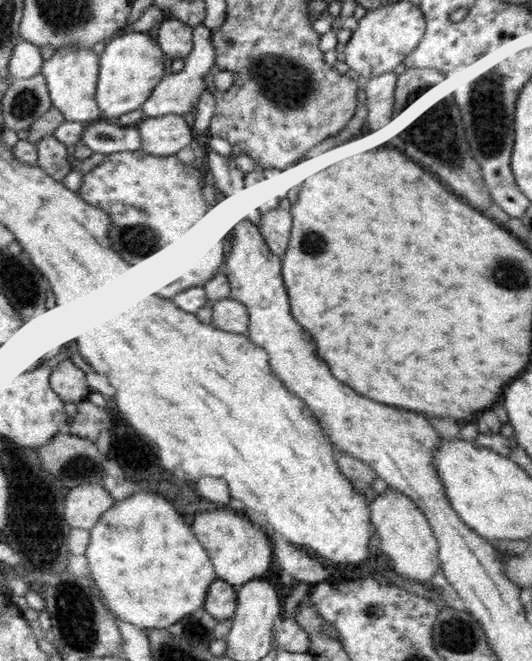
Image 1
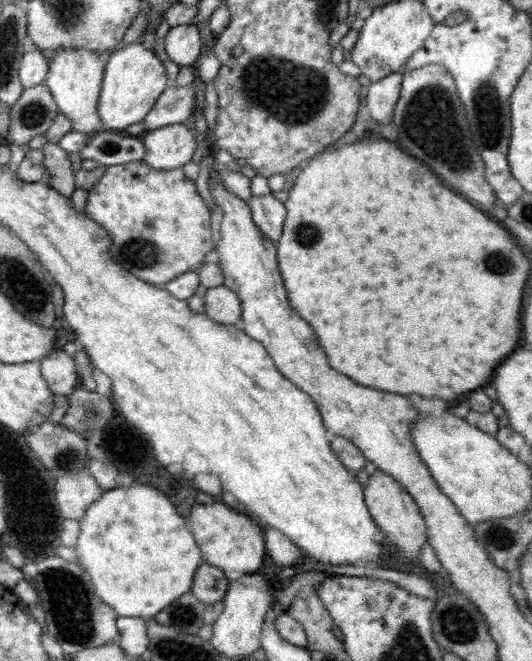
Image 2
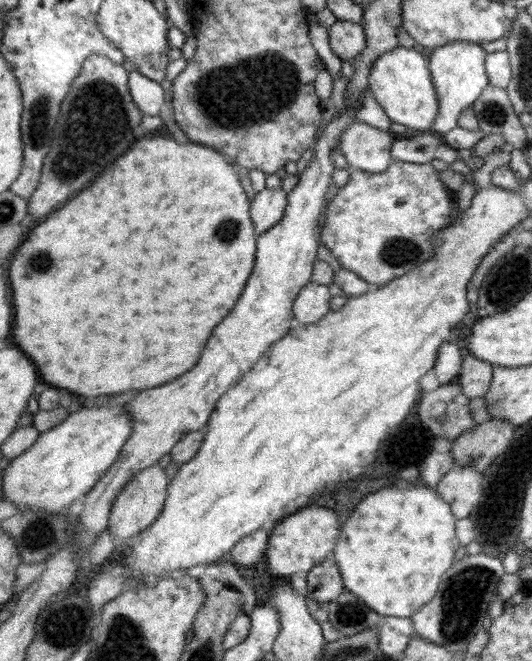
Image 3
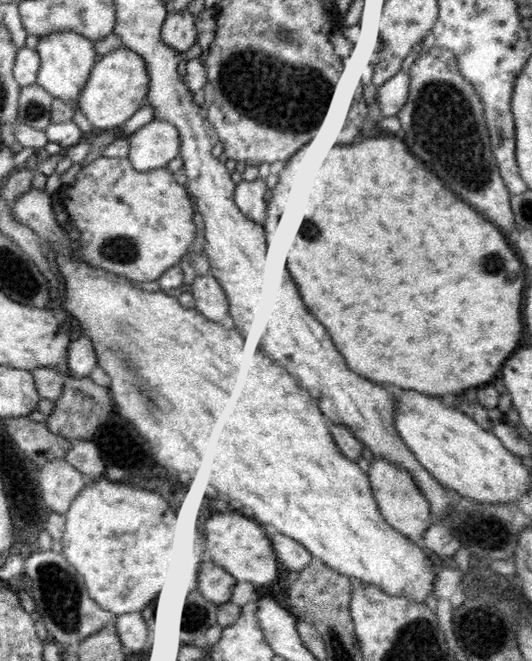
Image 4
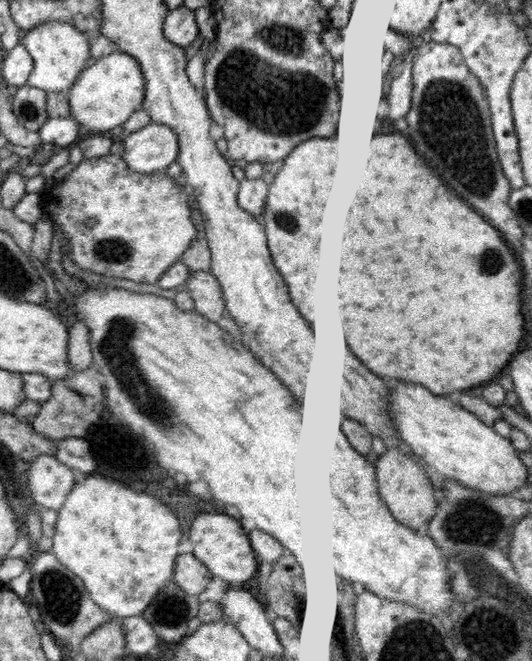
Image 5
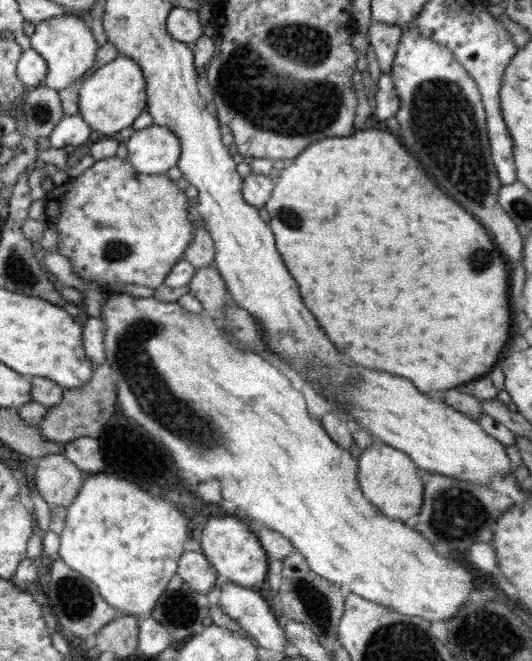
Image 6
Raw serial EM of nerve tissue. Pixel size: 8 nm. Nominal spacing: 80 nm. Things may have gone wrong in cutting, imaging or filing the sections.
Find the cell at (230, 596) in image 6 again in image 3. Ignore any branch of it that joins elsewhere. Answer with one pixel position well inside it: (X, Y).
(263, 631)

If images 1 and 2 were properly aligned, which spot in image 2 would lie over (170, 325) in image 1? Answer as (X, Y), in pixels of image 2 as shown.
(164, 315)

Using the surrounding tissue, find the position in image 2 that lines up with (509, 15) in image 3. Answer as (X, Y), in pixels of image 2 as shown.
(22, 15)

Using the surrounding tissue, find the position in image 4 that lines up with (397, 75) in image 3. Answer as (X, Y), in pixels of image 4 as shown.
(127, 73)

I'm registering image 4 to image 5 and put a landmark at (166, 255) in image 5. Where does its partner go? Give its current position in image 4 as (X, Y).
(165, 254)

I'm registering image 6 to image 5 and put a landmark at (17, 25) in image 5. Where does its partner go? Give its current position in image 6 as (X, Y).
(30, 26)

